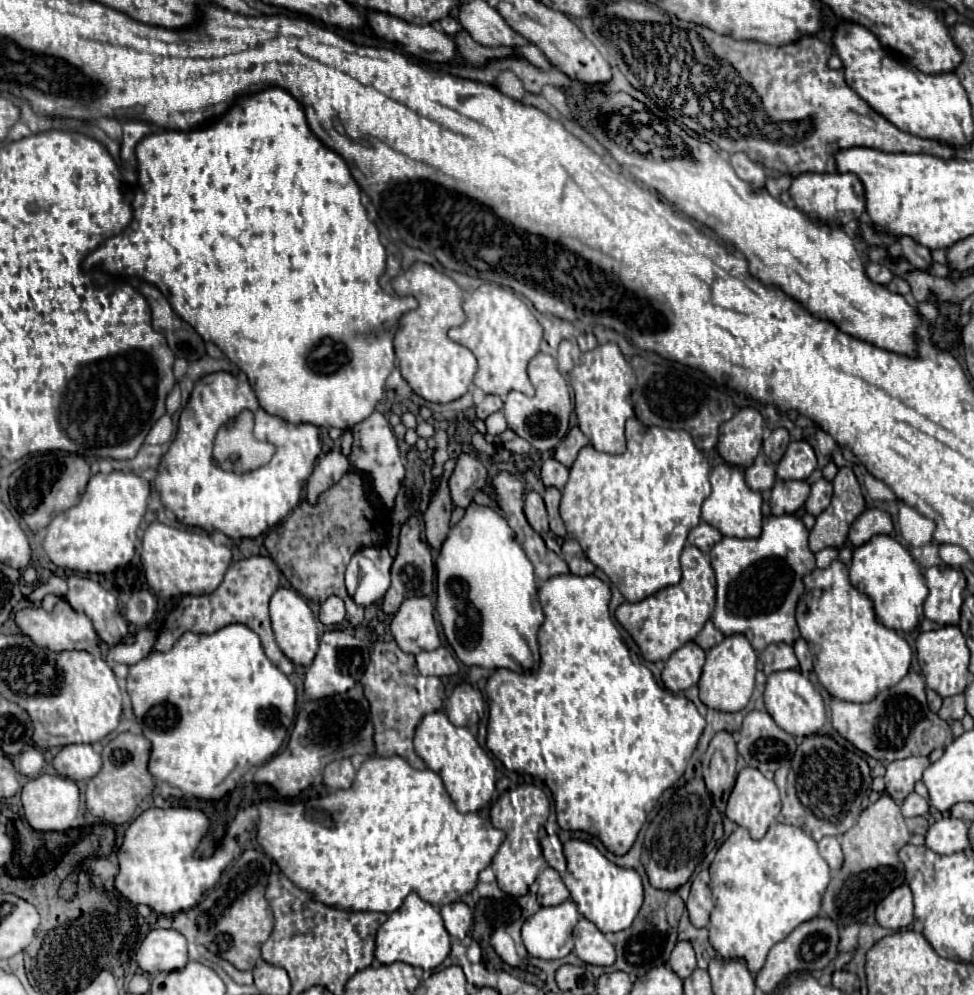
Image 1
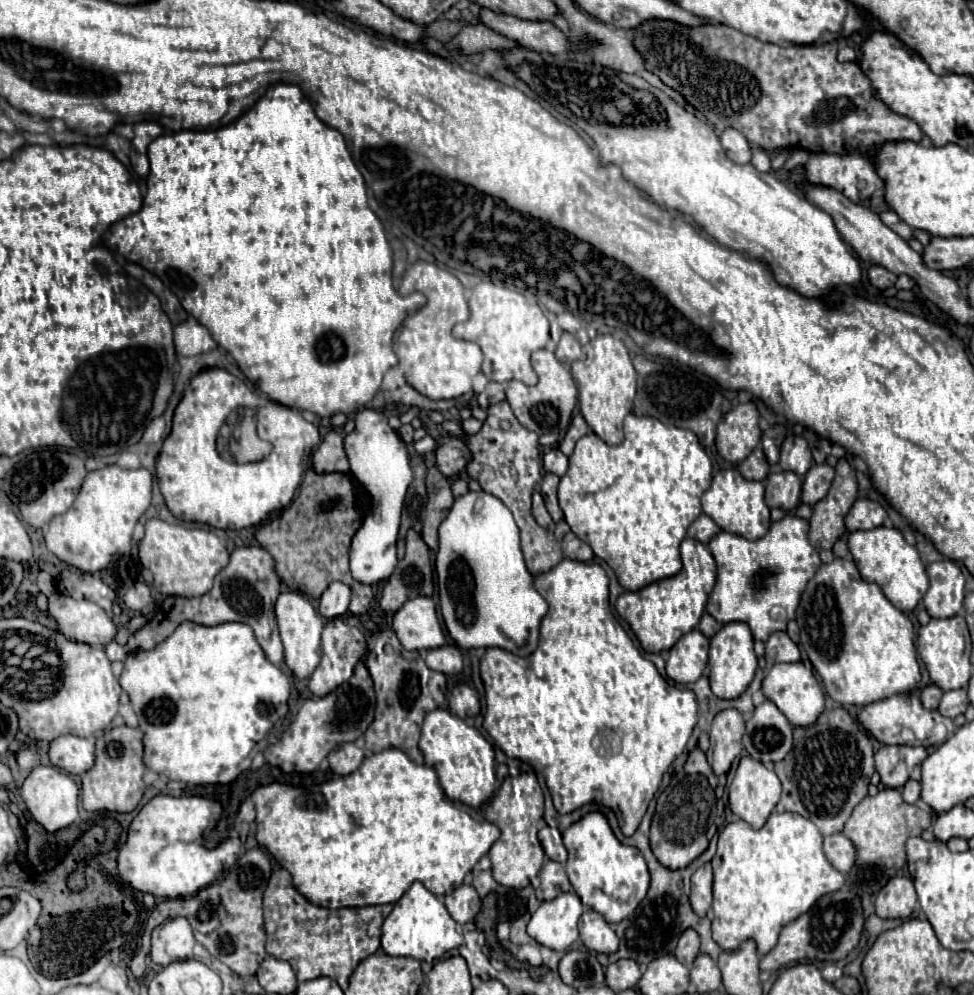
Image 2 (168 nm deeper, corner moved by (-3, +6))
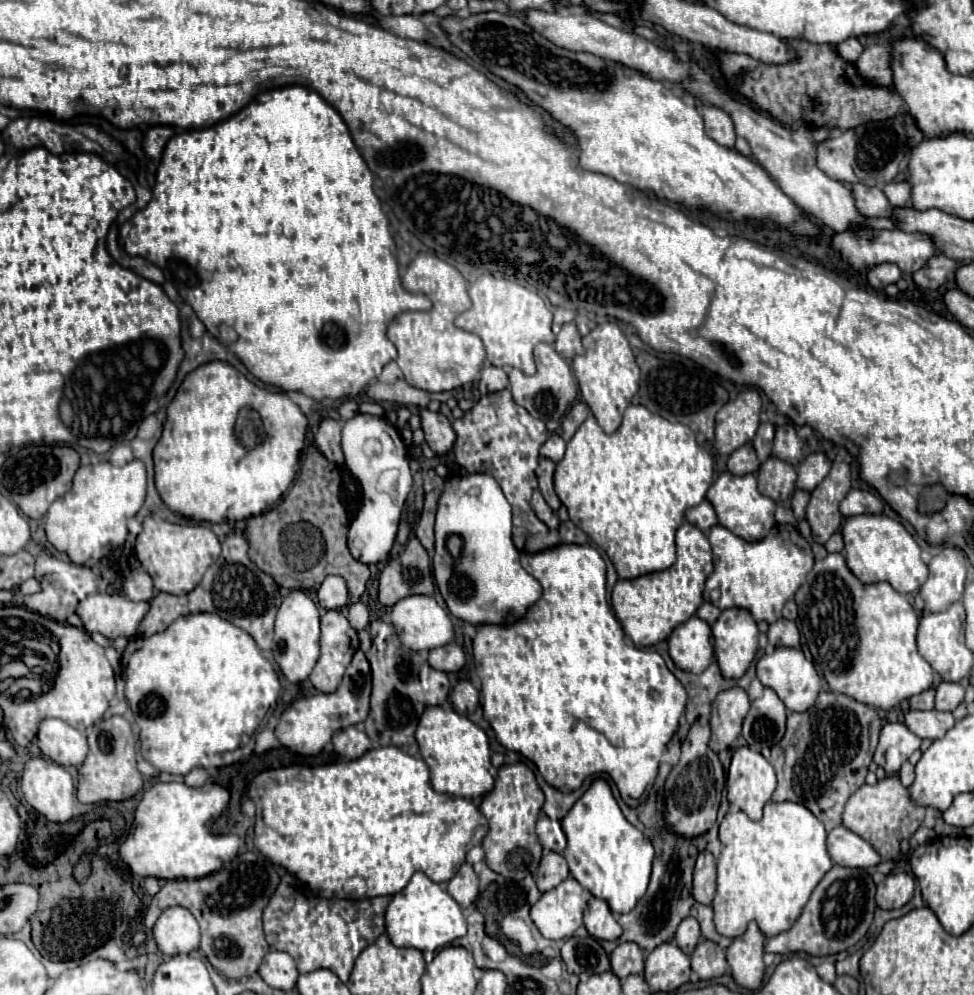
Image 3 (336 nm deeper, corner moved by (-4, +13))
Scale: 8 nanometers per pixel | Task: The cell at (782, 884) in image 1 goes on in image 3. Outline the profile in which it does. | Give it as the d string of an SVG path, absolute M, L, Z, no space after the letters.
M768 801L764 807L764 817L760 821L748 819L748 815L742 811L730 811L720 823L720 841L722 853L718 857L718 891L712 907L718 933L730 939L740 937L750 921L756 921L766 937L774 937L790 929L790 925L794 925L798 913L802 913L806 901L810 899L814 885L818 885L818 881L832 869L832 859L826 851L824 825L810 813L810 809L792 801Z

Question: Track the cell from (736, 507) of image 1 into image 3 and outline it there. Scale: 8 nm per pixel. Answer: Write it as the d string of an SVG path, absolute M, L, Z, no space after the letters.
M722 473L714 481L714 485L708 489L706 499L714 505L718 523L722 527L730 529L734 535L742 537L744 541L762 541L770 533L770 529L776 525L776 521L774 521L776 503L770 497L764 497L758 493L754 475L736 477L732 473Z

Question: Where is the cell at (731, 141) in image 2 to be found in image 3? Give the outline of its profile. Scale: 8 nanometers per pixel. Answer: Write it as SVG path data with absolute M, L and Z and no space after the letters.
M702 107L702 117L704 117L704 129L708 137L718 141L724 147L734 147L736 141L736 131L732 125L732 119L716 107Z

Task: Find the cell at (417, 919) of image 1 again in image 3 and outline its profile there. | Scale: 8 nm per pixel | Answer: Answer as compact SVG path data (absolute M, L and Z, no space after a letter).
M418 871L412 875L410 883L392 897L386 909L386 933L396 947L438 951L466 935L466 919L462 915L462 907L448 895L448 891Z

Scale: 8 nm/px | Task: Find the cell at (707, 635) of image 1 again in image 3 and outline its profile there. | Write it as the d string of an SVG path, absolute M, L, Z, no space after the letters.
M702 603L700 607L698 607L698 613L696 613L700 619L704 619L706 623L714 623L716 619L718 619L718 615L720 615L720 609L716 607L716 605L712 605L712 603Z

